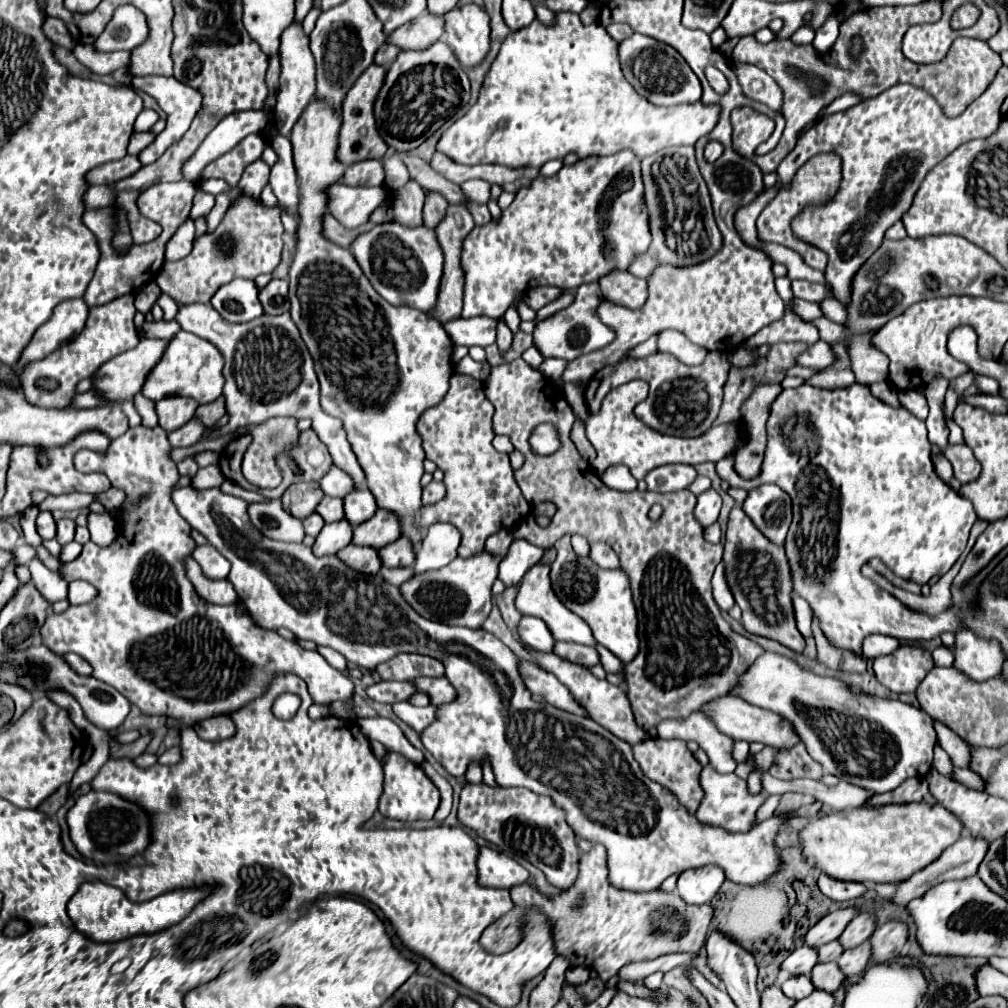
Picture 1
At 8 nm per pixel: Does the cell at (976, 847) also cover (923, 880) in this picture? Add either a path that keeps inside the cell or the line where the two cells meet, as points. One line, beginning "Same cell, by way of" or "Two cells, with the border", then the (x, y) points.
Same cell, by way of (948, 861)

